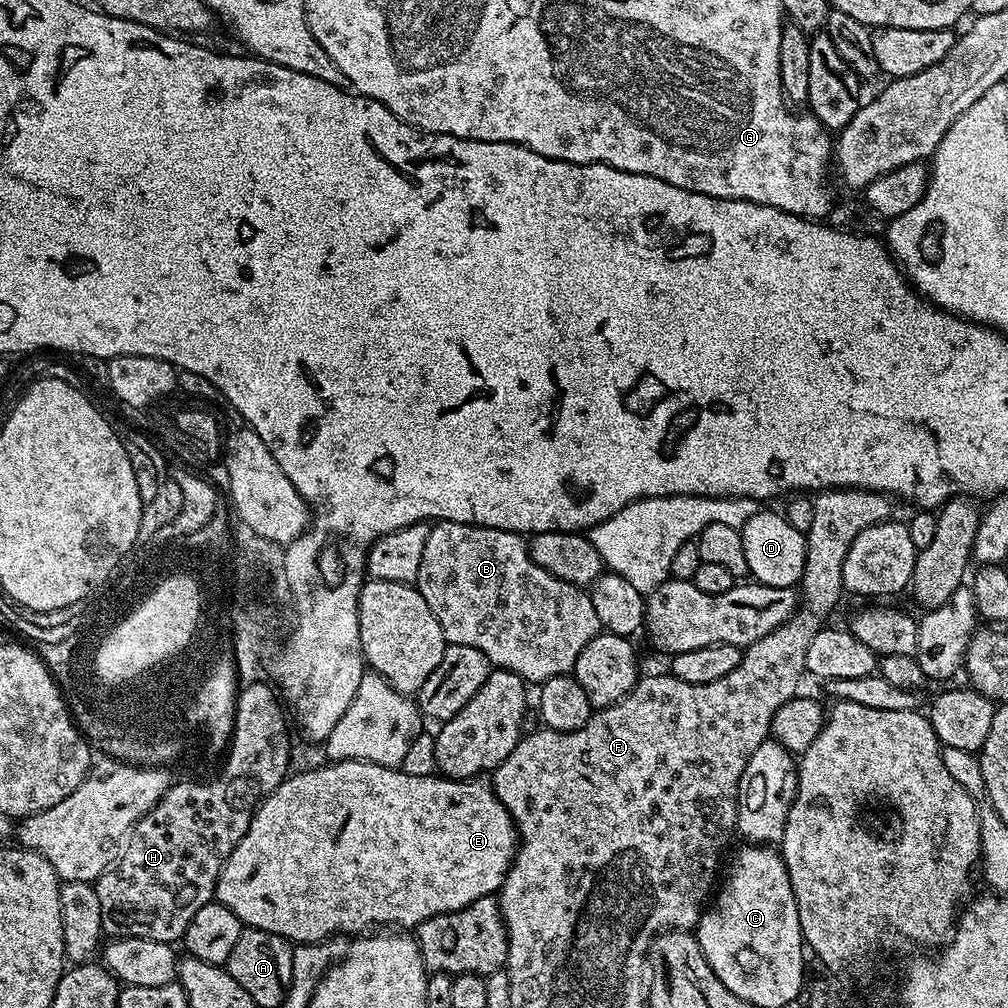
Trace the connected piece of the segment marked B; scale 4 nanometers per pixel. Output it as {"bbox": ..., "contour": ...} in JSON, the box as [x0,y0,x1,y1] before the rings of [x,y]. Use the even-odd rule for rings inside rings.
{"bbox":[414,520,602,686],"contour":[[[453,520],[433,523],[428,530],[426,547],[422,550],[422,566],[418,566],[414,586],[422,594],[422,598],[426,598],[426,606],[430,606],[430,610],[434,610],[434,618],[438,618],[438,626],[442,626],[442,634],[448,644],[474,646],[478,650],[482,650],[482,654],[486,654],[489,665],[518,674],[525,682],[532,683],[533,680],[533,685],[536,686],[555,676],[569,675],[575,669],[578,654],[582,654],[584,647],[602,631],[591,595],[585,589],[562,582],[558,578],[554,578],[554,574],[542,570],[542,566],[538,566],[530,558],[528,540],[521,533],[508,532],[504,528],[481,528],[474,524],[459,524]]]}

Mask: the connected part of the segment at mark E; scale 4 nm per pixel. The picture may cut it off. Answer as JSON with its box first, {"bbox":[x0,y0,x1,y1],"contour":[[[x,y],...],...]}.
{"bbox":[215,760,518,945],"contour":[[[337,760],[324,762],[321,768],[308,768],[305,772],[293,771],[285,776],[284,781],[269,796],[260,801],[256,811],[252,813],[252,821],[246,834],[222,866],[216,883],[215,903],[230,909],[240,920],[241,925],[278,934],[293,945],[298,945],[319,944],[320,941],[335,937],[337,934],[348,934],[344,932],[360,934],[365,930],[375,929],[372,928],[375,924],[395,926],[400,930],[412,930],[416,925],[426,922],[426,918],[457,912],[470,906],[470,902],[478,898],[499,893],[506,874],[512,866],[512,859],[516,857],[518,837],[516,826],[512,823],[512,816],[492,791],[491,783],[484,778],[449,780],[443,774],[415,776],[412,772],[404,771],[400,768],[387,768],[361,760]]]}

